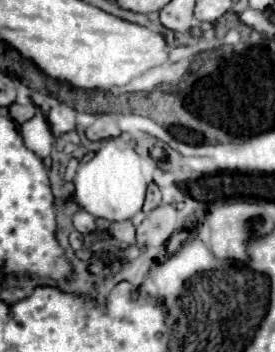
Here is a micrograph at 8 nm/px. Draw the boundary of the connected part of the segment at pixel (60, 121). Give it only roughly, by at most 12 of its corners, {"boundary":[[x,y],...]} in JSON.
{"boundary":[[51,108],[47,120],[55,136],[75,130],[75,110]]}

